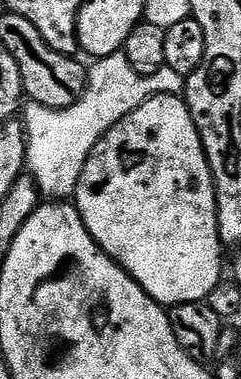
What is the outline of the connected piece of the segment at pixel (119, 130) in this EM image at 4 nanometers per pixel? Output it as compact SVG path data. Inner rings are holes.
M156 94L154 98L148 98L139 108L126 114L119 124L115 124L95 144L95 148L85 161L83 172L79 176L79 184L75 195L75 205L81 214L83 224L87 232L101 246L101 252L108 258L112 258L132 274L133 278L140 284L157 303L166 308L172 308L184 302L205 302L208 294L221 282L221 233L217 227L217 201L215 200L215 184L211 176L211 168L207 164L207 156L203 144L199 140L199 132L195 128L195 120L191 120L191 112L187 108L184 97L176 94Z

